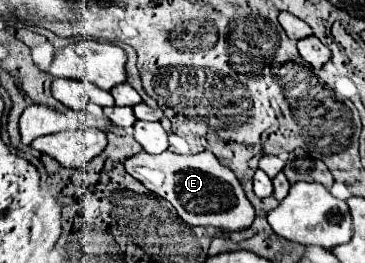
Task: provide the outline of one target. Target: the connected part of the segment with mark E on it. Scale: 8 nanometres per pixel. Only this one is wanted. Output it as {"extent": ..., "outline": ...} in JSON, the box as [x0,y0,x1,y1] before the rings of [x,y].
{"extent":[125,152,255,230],"outline":[[[139,152],[125,160],[125,170],[145,184],[147,190],[171,202],[177,214],[189,226],[215,226],[221,230],[241,230],[251,226],[255,218],[255,210],[251,202],[245,198],[241,184],[237,182],[235,174],[219,164],[219,160],[211,152],[199,154],[175,154],[175,152],[161,152],[161,154],[147,154]]]}

